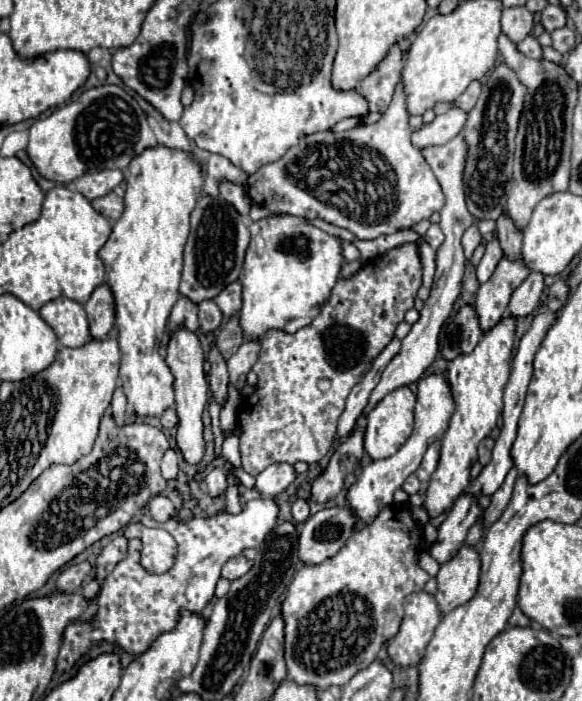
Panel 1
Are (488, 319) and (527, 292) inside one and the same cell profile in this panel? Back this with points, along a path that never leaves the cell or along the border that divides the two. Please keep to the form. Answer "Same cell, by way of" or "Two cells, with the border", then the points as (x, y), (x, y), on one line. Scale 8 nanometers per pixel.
Two cells, with the border (508, 313), (508, 305), (510, 304), (512, 293), (526, 280), (526, 277), (530, 275), (531, 271)

